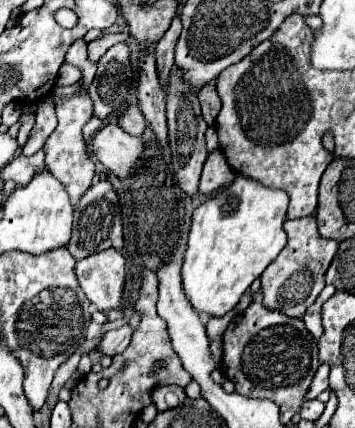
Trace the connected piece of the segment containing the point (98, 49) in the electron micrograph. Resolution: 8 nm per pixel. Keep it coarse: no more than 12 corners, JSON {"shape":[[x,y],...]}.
{"shape":[[109,34],[101,42],[89,42],[89,60],[101,58],[107,48],[125,42],[129,34]]}

